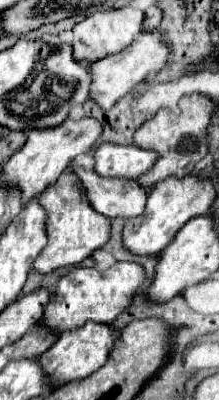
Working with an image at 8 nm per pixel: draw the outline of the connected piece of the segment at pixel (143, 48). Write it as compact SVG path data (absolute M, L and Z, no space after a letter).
M157 30L155 32L141 32L141 36L137 36L129 48L125 48L125 52L117 52L117 54L107 56L105 60L97 60L89 66L89 74L91 74L89 98L101 110L111 108L117 100L121 100L125 94L129 94L137 84L145 82L147 78L153 78L167 62L167 56L169 56L169 50Z

